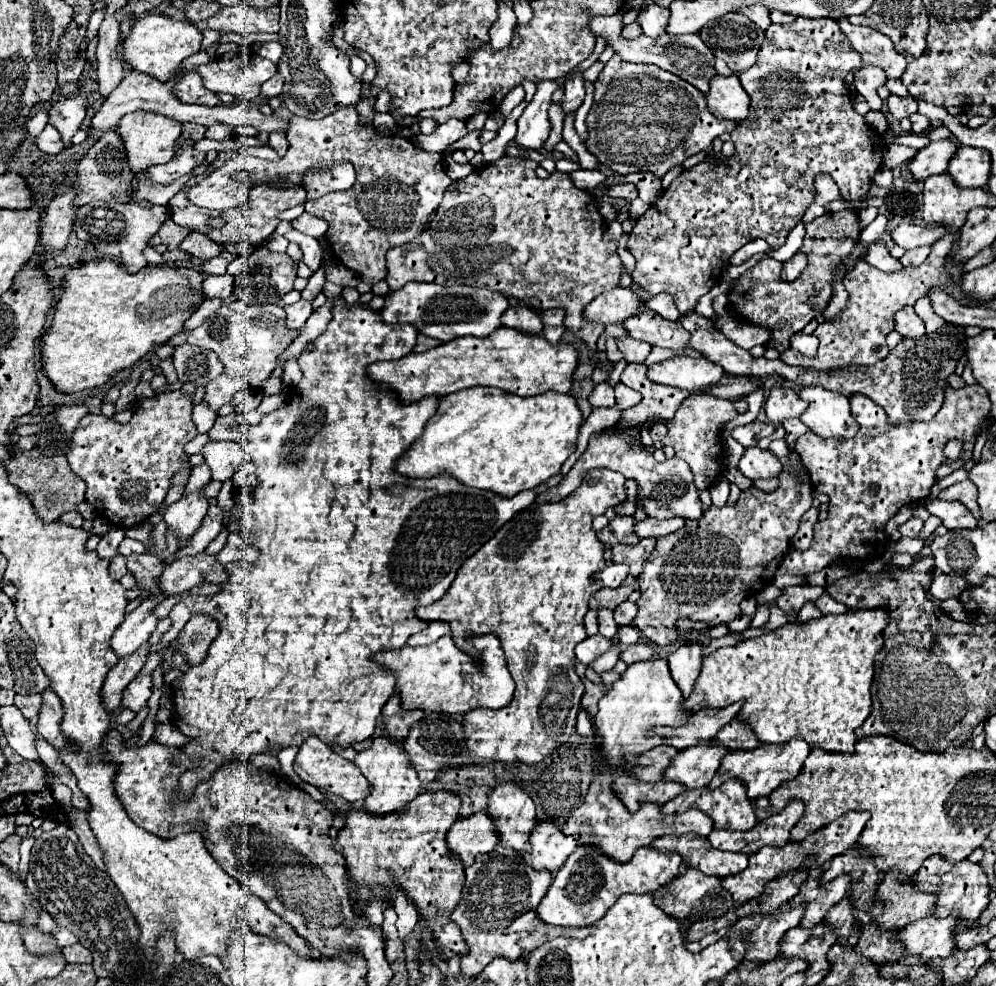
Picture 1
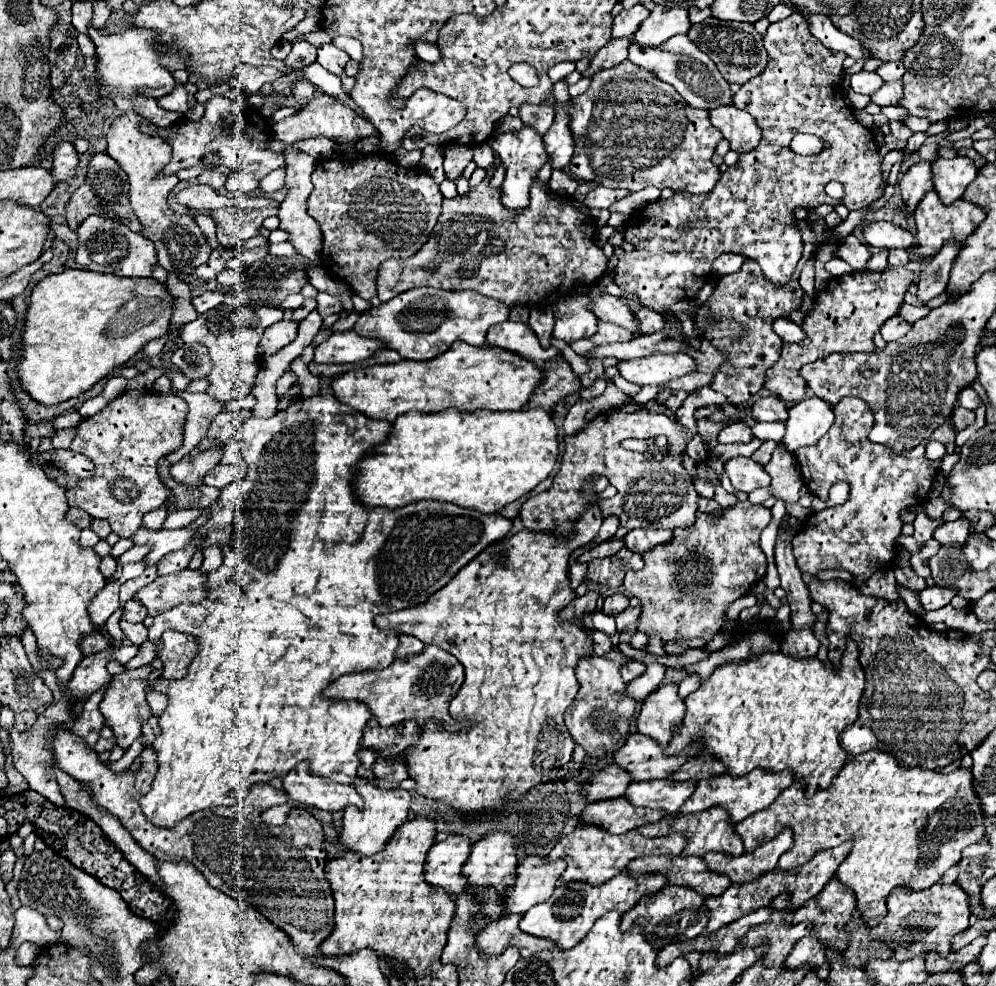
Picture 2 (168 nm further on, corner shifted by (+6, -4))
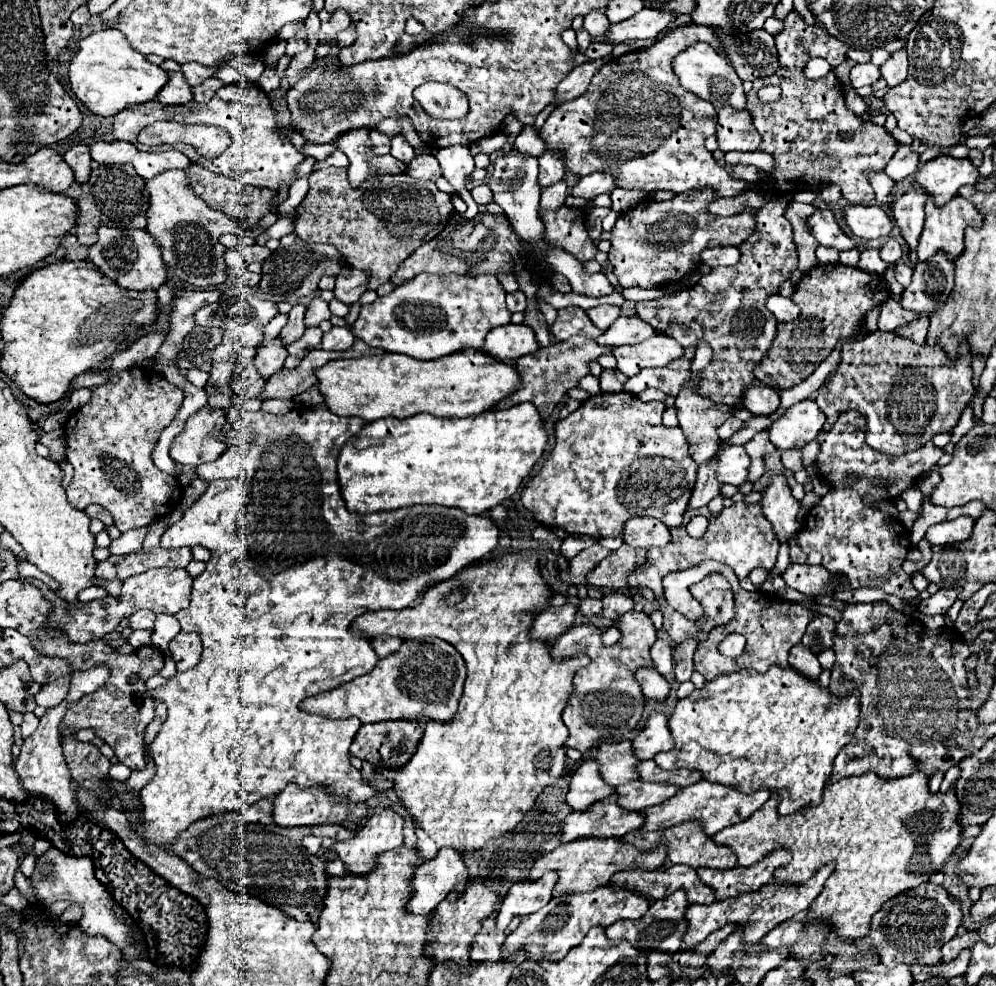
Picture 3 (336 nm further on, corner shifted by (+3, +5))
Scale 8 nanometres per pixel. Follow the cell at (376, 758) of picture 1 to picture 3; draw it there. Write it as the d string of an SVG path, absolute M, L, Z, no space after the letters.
M377 807L373 809L373 815L369 817L369 821L363 827L355 829L353 839L333 843L331 851L335 851L341 857L349 873L367 873L375 867L375 857L379 853L395 849L403 843L403 825L405 825L405 819L393 807Z

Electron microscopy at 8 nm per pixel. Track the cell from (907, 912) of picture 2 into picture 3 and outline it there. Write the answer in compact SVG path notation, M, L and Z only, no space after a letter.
M925 883L917 889L903 891L887 901L871 921L871 929L863 939L857 939L859 949L875 947L887 967L897 963L923 963L933 965L941 961L941 947L951 941L963 921L961 901L945 891L943 885Z

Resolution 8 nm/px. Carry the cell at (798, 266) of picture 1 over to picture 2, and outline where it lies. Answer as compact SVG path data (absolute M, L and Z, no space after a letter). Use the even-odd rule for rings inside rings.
M798 12L776 24L770 24L764 46L770 58L768 68L748 84L742 84L734 94L734 106L750 112L762 128L762 140L758 148L748 154L740 154L738 162L722 174L712 192L676 192L668 200L656 200L632 212L624 226L624 246L614 248L614 254L618 256L614 282L622 288L622 292L636 294L644 306L656 312L666 312L674 302L680 300L694 300L698 290L710 278L712 262L722 252L742 254L756 260L772 284L788 282L802 254L802 238L798 228L792 224L796 208L814 208L820 204L836 206L842 202L848 210L864 210L884 196L880 174L882 158L874 142L874 134L856 122L840 90L840 76L844 70L842 62L846 54L832 52L822 42L818 42L808 32L808 24ZM798 132L820 136L830 146L818 156L798 156L790 150L790 142ZM830 180L838 180L844 186L844 200L834 200L824 192L824 186Z

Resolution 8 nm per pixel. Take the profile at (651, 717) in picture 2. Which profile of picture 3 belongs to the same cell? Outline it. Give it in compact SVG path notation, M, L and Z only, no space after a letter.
M653 709L645 721L645 727L639 731L639 735L633 739L635 755L645 761L653 759L659 751L671 751L675 747L675 741L669 731L669 717L657 709Z

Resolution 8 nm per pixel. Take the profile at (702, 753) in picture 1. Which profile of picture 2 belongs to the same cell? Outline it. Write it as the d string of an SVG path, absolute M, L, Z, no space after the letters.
M650 780L644 784L630 782L624 798L634 806L674 814L688 800L688 796L692 796L694 788L696 784L672 784L672 780Z

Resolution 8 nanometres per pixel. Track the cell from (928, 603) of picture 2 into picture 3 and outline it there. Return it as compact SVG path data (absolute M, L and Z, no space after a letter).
M939 589L929 599L923 599L917 605L917 609L927 613L927 615L941 615L955 603L955 599L957 599L957 591L955 589Z

